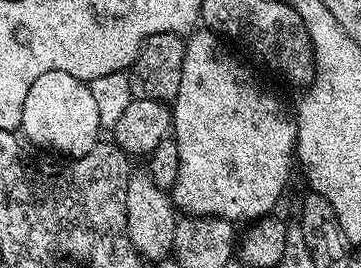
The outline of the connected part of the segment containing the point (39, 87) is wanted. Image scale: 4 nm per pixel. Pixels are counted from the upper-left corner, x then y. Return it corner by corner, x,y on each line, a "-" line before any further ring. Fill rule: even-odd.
50,71
41,73
33,81
29,93
25,93
25,105
21,113
21,135
28,144
48,147
51,151
60,151
60,156
81,159
85,153
100,142
101,128
97,117
90,86
84,80
73,77
73,73

